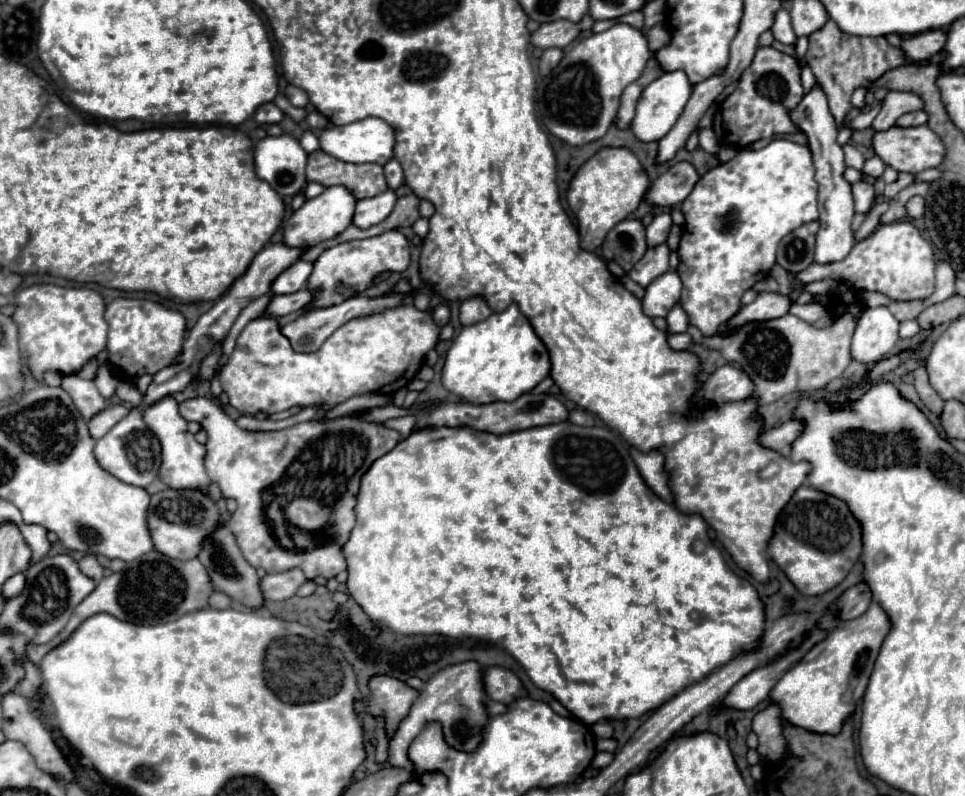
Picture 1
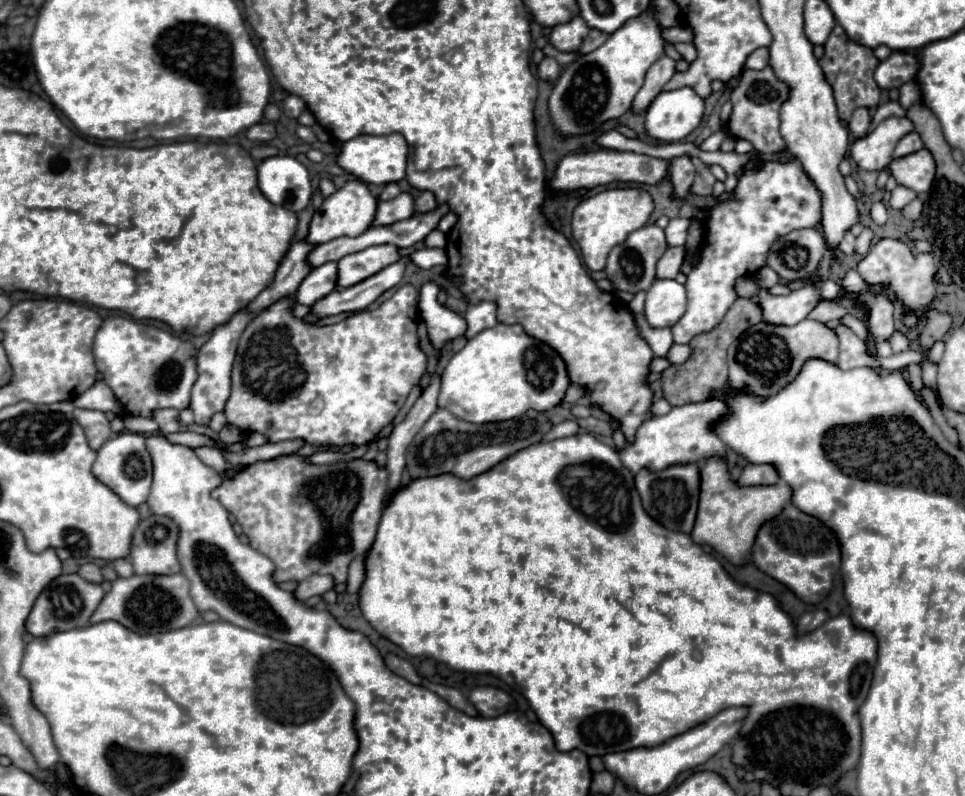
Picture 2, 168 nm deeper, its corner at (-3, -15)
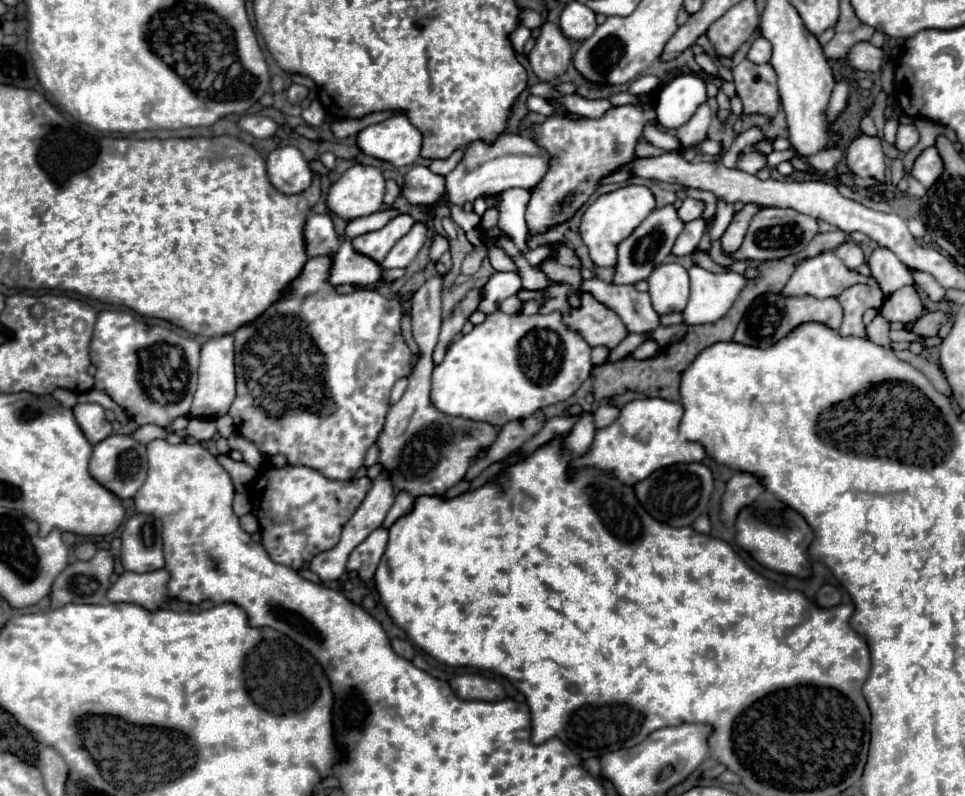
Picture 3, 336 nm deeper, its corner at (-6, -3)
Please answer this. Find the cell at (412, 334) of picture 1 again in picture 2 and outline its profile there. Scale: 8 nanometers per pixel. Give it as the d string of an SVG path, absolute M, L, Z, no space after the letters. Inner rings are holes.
M410 284L400 286L380 308L364 310L334 326L314 326L294 318L290 312L292 304L292 300L276 302L244 330L232 370L232 394L224 408L228 422L248 432L262 432L270 442L304 438L308 444L368 444L392 422L428 366L428 356L420 348L418 326L414 322L414 310L418 318L418 290Z

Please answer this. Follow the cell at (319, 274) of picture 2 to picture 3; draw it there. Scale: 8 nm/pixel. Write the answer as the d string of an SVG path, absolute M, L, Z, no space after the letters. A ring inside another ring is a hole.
M343 242L331 266L331 284L359 284L359 286L387 286L383 266L373 258L359 254L351 242Z

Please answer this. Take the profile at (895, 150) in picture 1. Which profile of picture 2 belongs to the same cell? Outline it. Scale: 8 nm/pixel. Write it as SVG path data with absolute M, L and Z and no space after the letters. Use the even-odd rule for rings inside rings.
M922 148L918 152L908 154L908 156L894 158L888 164L888 170L896 178L898 184L924 194L932 186L936 164L934 164L932 154L926 148Z

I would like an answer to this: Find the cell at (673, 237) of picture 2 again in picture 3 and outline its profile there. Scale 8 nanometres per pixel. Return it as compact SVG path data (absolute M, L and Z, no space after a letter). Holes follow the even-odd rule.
M687 198L687 200L683 202L683 206L679 208L679 216L681 216L681 220L691 222L691 220L699 218L699 216L703 214L703 210L705 210L705 202L703 202L703 200Z

